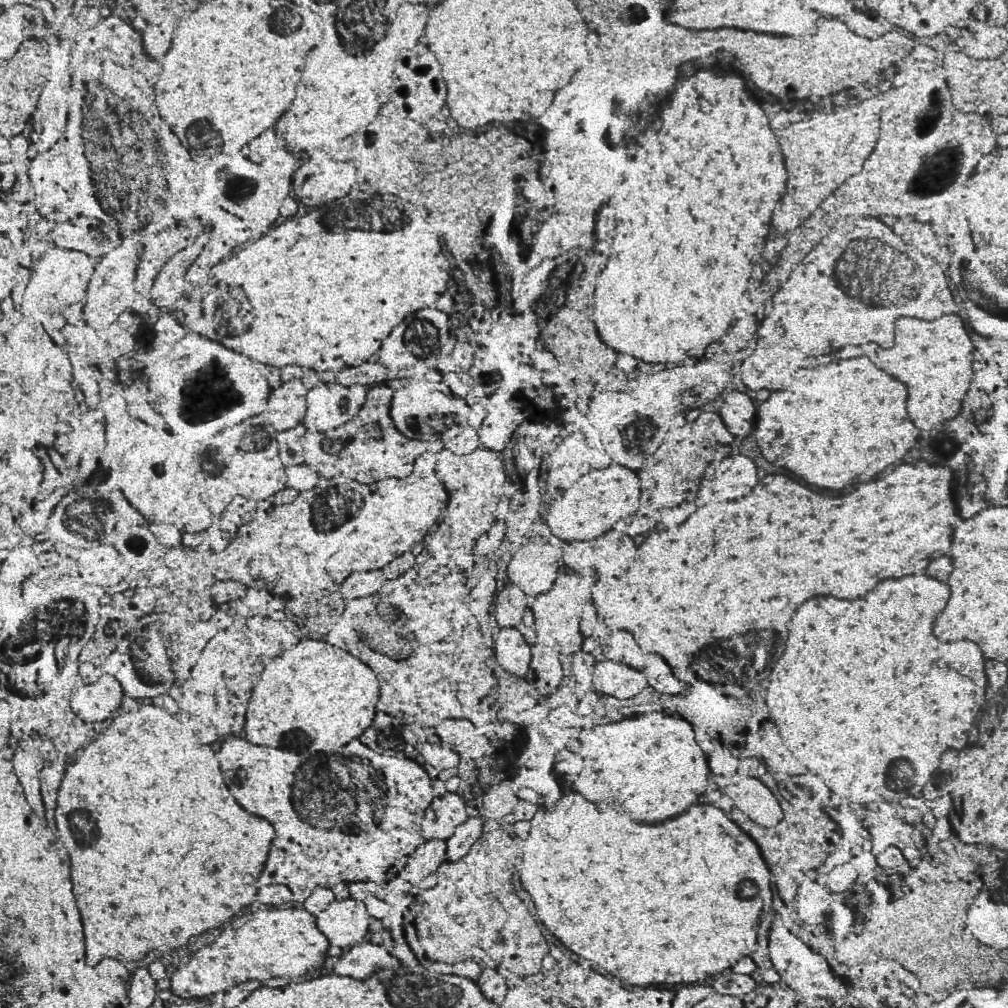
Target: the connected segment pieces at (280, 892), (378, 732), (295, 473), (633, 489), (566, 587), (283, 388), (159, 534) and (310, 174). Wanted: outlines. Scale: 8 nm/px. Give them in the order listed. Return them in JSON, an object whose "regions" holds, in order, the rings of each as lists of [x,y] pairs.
{"regions":[[[[260,886],[258,902],[266,904],[266,906],[286,904],[286,902],[290,902],[290,890],[286,886]]],[[[376,710],[374,722],[358,736],[358,740],[376,754],[418,760],[420,756],[420,732],[404,720]]],[[[306,464],[286,468],[286,484],[290,488],[294,488],[296,492],[310,490],[316,486],[316,482],[318,482],[318,474],[314,470],[310,470]]],[[[612,464],[602,470],[590,470],[572,488],[562,494],[562,500],[548,512],[548,528],[562,542],[592,542],[596,536],[612,530],[616,522],[630,518],[638,510],[642,482],[636,470]]],[[[564,572],[564,574],[558,574],[554,586],[544,592],[544,594],[538,594],[530,600],[530,610],[536,618],[536,632],[538,632],[538,642],[542,646],[546,646],[548,650],[554,650],[556,654],[562,654],[562,652],[576,652],[582,644],[582,632],[578,628],[578,616],[580,616],[580,610],[588,598],[588,588],[590,588],[592,580],[582,576],[582,574],[572,574],[572,572]]],[[[290,378],[272,390],[270,396],[270,422],[278,430],[294,428],[306,418],[306,386],[298,378]]],[[[150,522],[150,530],[158,538],[158,542],[168,546],[168,548],[176,546],[180,542],[180,536],[182,536],[182,532],[174,524],[168,524],[168,522]]],[[[322,158],[306,160],[294,178],[296,196],[308,204],[320,204],[334,200],[348,192],[356,182],[356,170],[350,162]]]]}

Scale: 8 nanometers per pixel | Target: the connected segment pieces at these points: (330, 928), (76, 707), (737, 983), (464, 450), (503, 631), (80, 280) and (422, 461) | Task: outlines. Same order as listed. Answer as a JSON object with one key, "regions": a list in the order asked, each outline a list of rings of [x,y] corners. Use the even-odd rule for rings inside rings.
{"regions":[[[[352,898],[332,900],[316,916],[316,926],[330,946],[350,948],[364,940],[362,938],[362,918],[364,918],[364,910],[360,902]]],[[[102,674],[94,684],[82,684],[72,696],[70,708],[86,724],[104,722],[124,700],[122,688],[116,678]]],[[[726,970],[726,972],[718,974],[716,980],[714,980],[714,990],[718,994],[730,994],[730,996],[736,996],[736,998],[742,998],[752,988],[754,988],[754,980],[752,978],[736,974],[732,970]]],[[[464,428],[464,432],[460,436],[448,440],[444,444],[444,448],[450,450],[452,454],[456,454],[456,456],[466,456],[466,454],[474,452],[476,448],[480,448],[480,440],[478,440],[478,436],[470,428]]],[[[500,628],[494,640],[494,654],[502,670],[514,678],[524,678],[530,666],[530,644],[516,628]]],[[[50,246],[46,250],[46,254],[32,266],[30,280],[26,280],[22,294],[18,294],[18,296],[22,296],[22,300],[20,300],[20,304],[16,304],[16,310],[22,314],[36,314],[40,310],[46,310],[46,314],[52,314],[68,304],[78,302],[86,294],[94,266],[96,266],[96,262],[82,252],[66,250],[60,246]]],[[[426,452],[422,454],[416,464],[414,464],[414,474],[426,478],[430,474],[434,474],[434,468],[436,468],[436,454],[434,452]]]]}

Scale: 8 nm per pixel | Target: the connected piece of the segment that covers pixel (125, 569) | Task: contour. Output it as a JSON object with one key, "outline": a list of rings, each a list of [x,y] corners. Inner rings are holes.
{"outline":[[[100,544],[92,550],[84,550],[78,558],[80,574],[86,584],[112,588],[128,578],[132,568],[110,544]]]}

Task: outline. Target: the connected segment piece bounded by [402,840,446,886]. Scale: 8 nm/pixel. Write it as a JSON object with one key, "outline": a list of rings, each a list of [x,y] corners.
{"outline":[[[436,840],[434,842],[424,842],[412,854],[406,870],[402,872],[402,878],[410,886],[416,886],[424,876],[436,874],[436,870],[444,862],[446,862],[446,844],[444,842],[436,842]]]}

